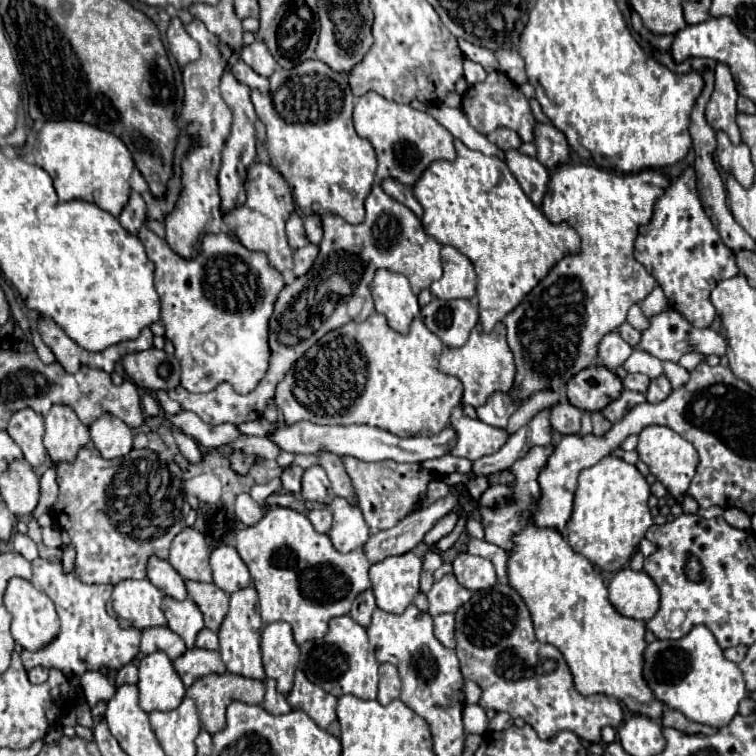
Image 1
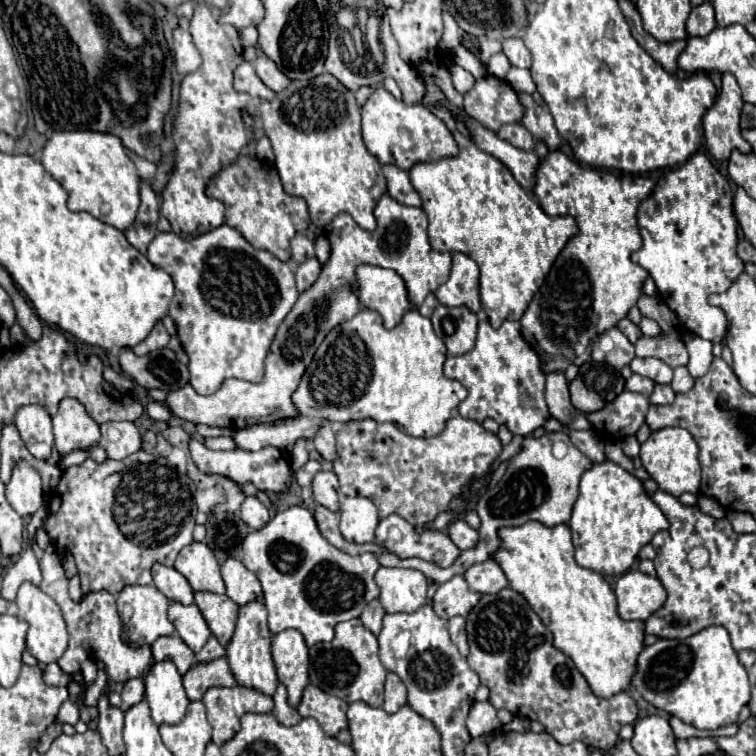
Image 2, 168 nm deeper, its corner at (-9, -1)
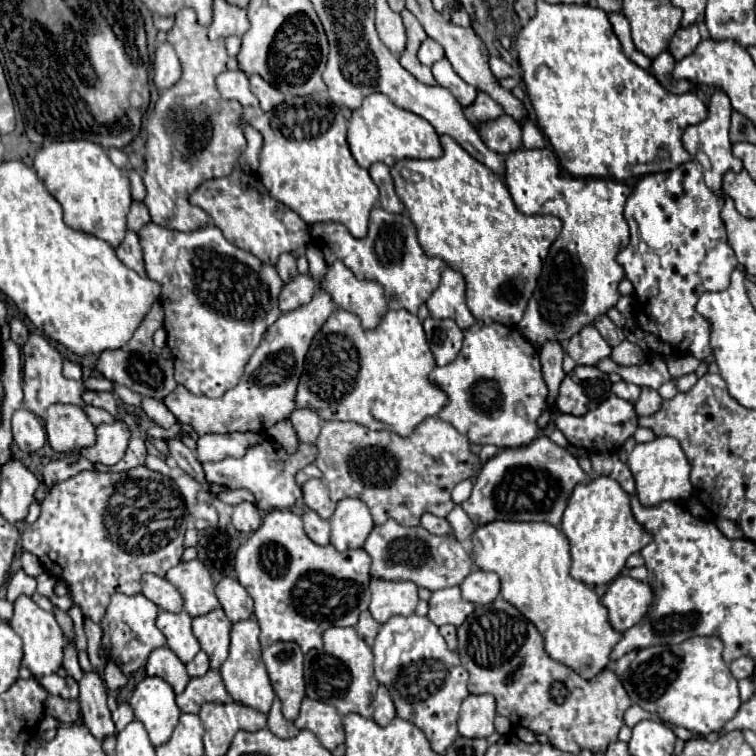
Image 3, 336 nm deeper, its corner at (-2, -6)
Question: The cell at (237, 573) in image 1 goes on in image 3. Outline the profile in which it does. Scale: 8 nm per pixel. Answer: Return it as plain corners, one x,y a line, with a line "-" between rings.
223,577
215,587
217,599
227,613
227,617
235,623
241,619
249,619
253,615
253,599
247,589
233,577

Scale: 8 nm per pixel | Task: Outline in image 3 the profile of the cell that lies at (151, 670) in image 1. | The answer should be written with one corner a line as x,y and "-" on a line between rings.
145,677
139,681
129,703
133,707
135,719
145,725
155,747
171,737
175,725
179,723
181,711
175,703
173,687
165,679

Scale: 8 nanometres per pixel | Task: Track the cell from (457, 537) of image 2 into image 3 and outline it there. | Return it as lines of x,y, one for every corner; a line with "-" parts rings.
423,515
421,525
433,535
449,535
449,537
453,537
453,529
451,529
447,519
441,519
441,517
435,517
435,515

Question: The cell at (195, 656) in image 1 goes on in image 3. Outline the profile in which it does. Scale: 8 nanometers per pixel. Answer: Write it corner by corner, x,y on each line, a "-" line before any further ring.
209,669
201,677
193,677
185,691
177,695
177,705
183,713
199,713
201,705
213,701
213,703
231,703
231,695
227,693
223,679
217,669

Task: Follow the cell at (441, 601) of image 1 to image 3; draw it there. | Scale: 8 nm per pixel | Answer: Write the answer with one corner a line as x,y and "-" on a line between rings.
445,587
445,589
433,591
433,595
429,599
429,613
427,613
427,617
437,627
447,625
447,623
459,627
473,609
475,609
475,605
461,597
459,587

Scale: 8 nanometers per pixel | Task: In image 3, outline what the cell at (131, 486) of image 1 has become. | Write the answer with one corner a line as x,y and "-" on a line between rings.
145,465
141,467
135,467
135,469
129,469
129,471
123,471
123,473
95,473
95,471
81,471
57,485
51,487
51,491
47,493
47,497
43,499
41,503
41,515
39,519
27,527
23,533
21,533
21,549
23,551
29,551
33,555
39,557
41,565
45,567
47,573
55,575
57,579
65,581
69,585
69,593
71,597
79,603
79,607
83,609
83,615
89,617
91,621
99,623
105,615
105,609
109,605
109,599
111,595
117,591
117,593
125,593
125,595
137,595
141,593
141,575
143,573
155,573
159,577
165,577
165,573
175,567
179,561
181,561
181,555
183,555
183,537
185,537
185,529
187,529
187,523
185,523
185,515
187,515
187,509
185,509
185,503
181,499
181,495
177,493
177,489
173,487
173,481
157,471
151,471
147,469

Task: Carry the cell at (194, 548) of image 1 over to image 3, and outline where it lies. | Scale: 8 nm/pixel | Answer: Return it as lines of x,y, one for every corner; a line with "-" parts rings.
199,559
181,561
173,569
169,569
165,577
181,593
183,603
185,603
185,611
191,617
209,613
211,609
219,607
213,579

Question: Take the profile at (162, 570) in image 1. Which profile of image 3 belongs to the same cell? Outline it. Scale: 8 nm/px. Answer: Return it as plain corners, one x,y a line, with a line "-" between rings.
153,573
143,575
143,595
151,599
159,609
179,613
183,611
183,599
175,585
171,585
167,579
157,577

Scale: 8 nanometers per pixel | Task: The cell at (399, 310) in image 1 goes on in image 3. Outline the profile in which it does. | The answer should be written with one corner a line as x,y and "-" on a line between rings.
341,261
329,267
321,287
333,297
337,307
359,315
365,329
375,329
389,309
383,287
377,281
357,279

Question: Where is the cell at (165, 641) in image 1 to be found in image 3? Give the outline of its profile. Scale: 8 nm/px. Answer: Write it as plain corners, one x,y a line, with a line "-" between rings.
167,645
151,651
145,669
147,669
147,675
163,677
173,687
175,693
181,693
191,679
185,669
185,663

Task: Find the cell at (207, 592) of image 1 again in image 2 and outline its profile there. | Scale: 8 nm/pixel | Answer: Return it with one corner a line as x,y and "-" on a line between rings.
196,592
194,600
204,620
208,622
208,628
212,630
214,638
222,646
226,646
234,634
238,604
232,602
226,594
214,594
214,592

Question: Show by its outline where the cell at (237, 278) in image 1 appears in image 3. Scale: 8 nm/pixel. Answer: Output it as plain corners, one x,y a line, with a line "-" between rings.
147,223
139,231
139,239
147,277
163,285
159,301
165,309
165,331
175,361
177,383
187,387
193,395
219,397
229,387
239,383
245,373
245,365
261,343
267,327
273,325
281,315
279,293
283,289
283,281
277,269
273,265
261,263
255,255
229,243
223,233
213,227
213,223
191,233
171,231
161,225

